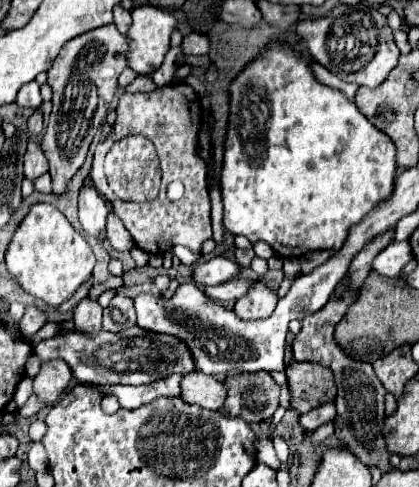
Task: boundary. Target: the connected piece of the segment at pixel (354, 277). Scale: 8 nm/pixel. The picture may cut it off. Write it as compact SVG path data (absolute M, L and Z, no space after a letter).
M388 229L388 233L382 233L380 237L372 239L352 261L350 269L348 269L348 277L350 277L350 285L352 289L358 289L358 285L364 283L364 279L368 277L370 269L372 269L372 259L386 249L386 245L394 239L394 229Z

